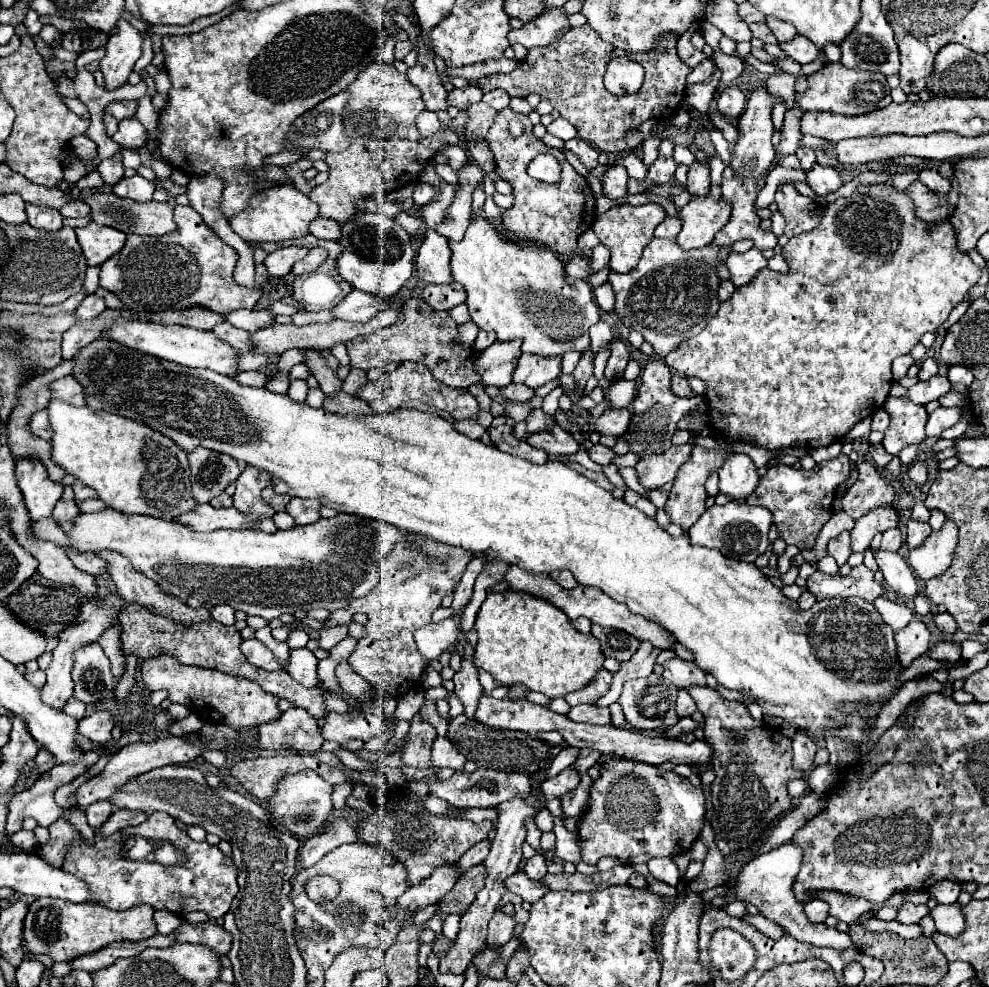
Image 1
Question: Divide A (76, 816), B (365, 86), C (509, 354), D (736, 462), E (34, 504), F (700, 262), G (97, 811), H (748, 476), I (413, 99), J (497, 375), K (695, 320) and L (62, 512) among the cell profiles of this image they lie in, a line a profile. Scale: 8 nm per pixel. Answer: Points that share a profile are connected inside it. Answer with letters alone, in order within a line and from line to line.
A
B I
C J
D H
E
F K
G
L

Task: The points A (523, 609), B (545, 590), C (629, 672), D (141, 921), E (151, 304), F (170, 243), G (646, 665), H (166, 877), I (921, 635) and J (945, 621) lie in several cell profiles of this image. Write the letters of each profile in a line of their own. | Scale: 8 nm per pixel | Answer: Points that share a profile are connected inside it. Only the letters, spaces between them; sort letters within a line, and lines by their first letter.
A
B
C G
D
E F
H
I
J

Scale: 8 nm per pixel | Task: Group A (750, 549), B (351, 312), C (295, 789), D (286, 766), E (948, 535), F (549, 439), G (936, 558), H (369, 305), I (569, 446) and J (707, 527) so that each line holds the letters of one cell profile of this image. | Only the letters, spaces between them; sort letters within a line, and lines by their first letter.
A J
B H
C
D
E G
F I

